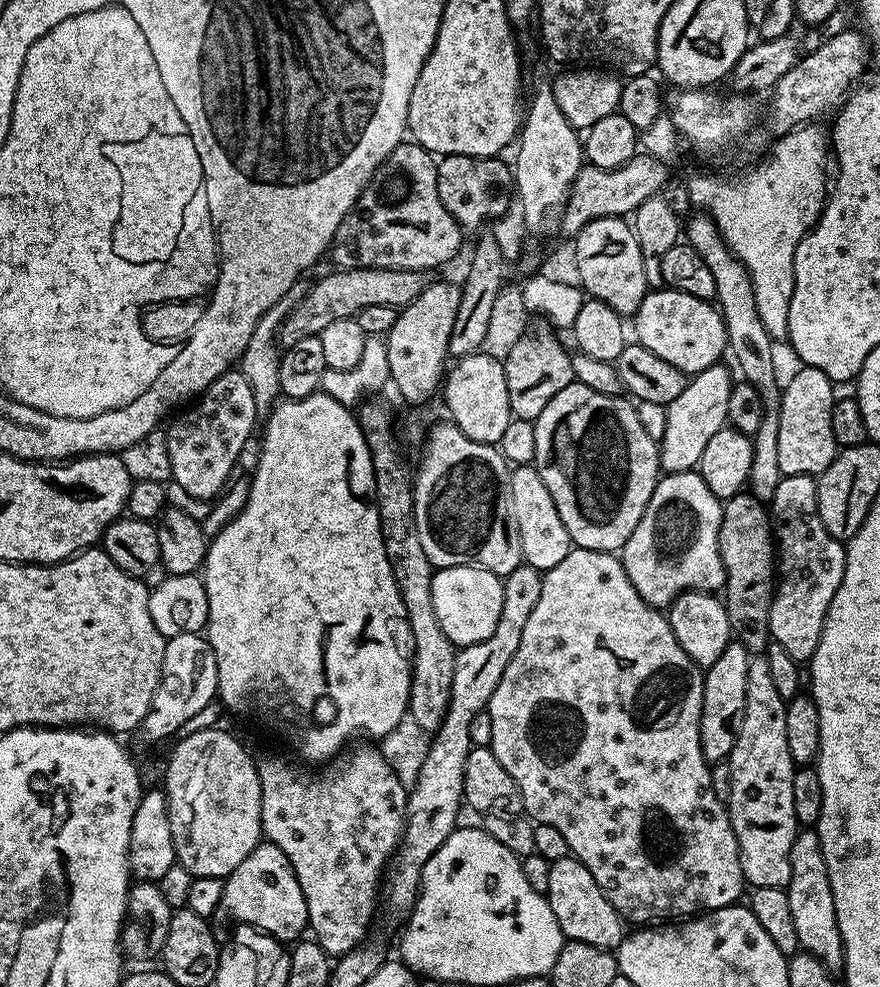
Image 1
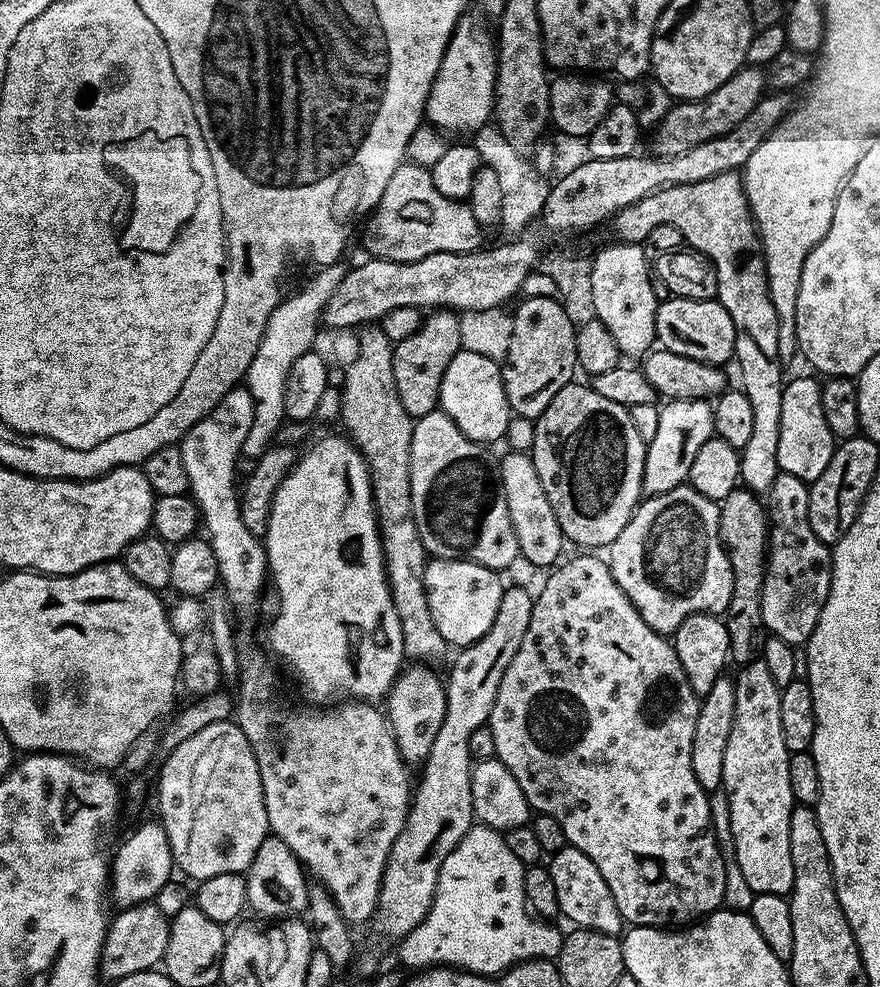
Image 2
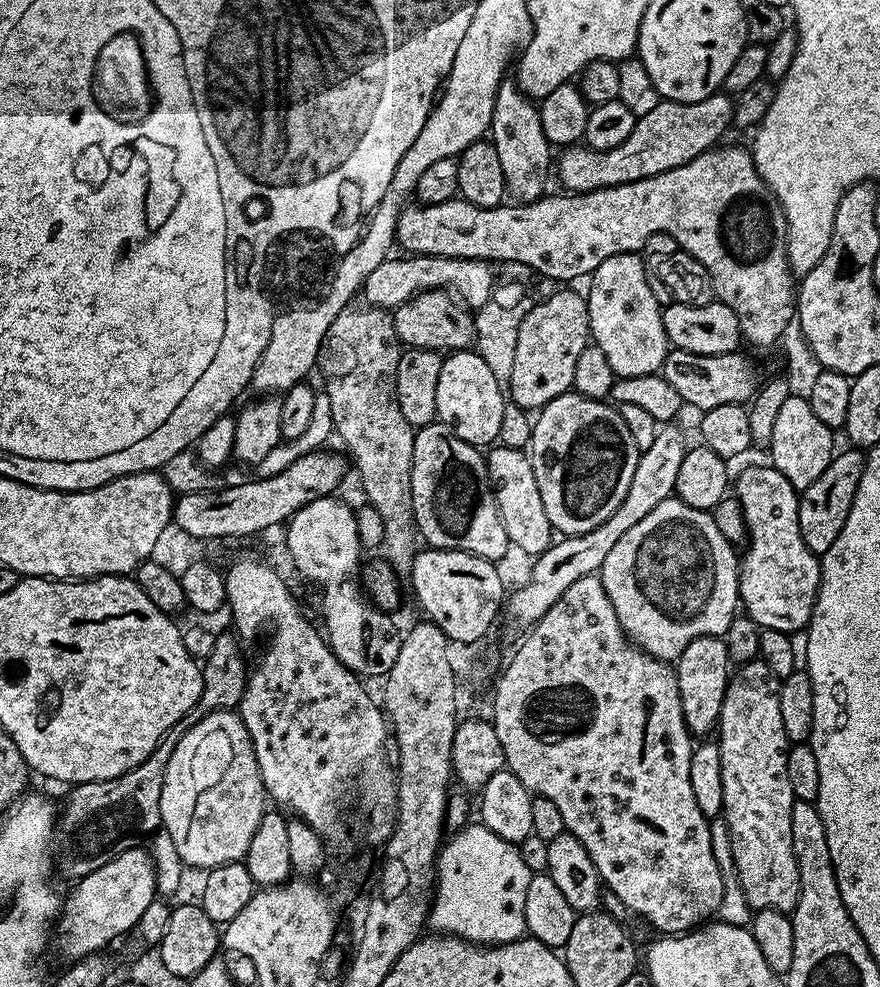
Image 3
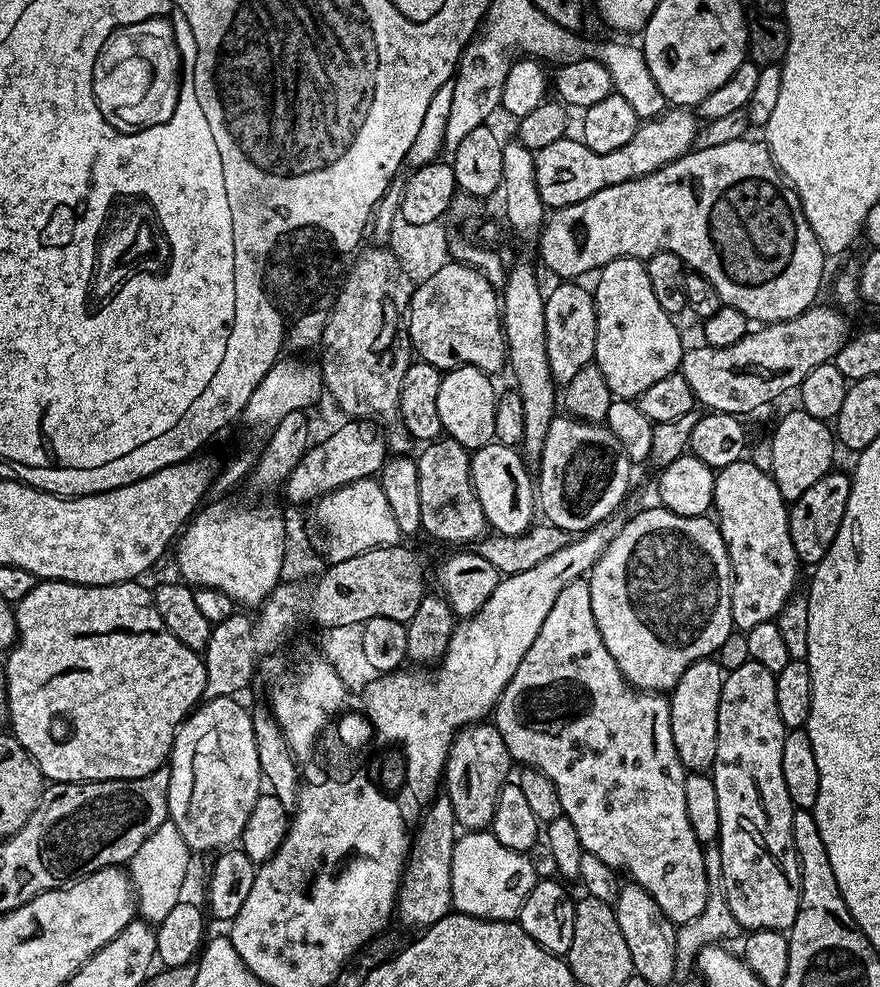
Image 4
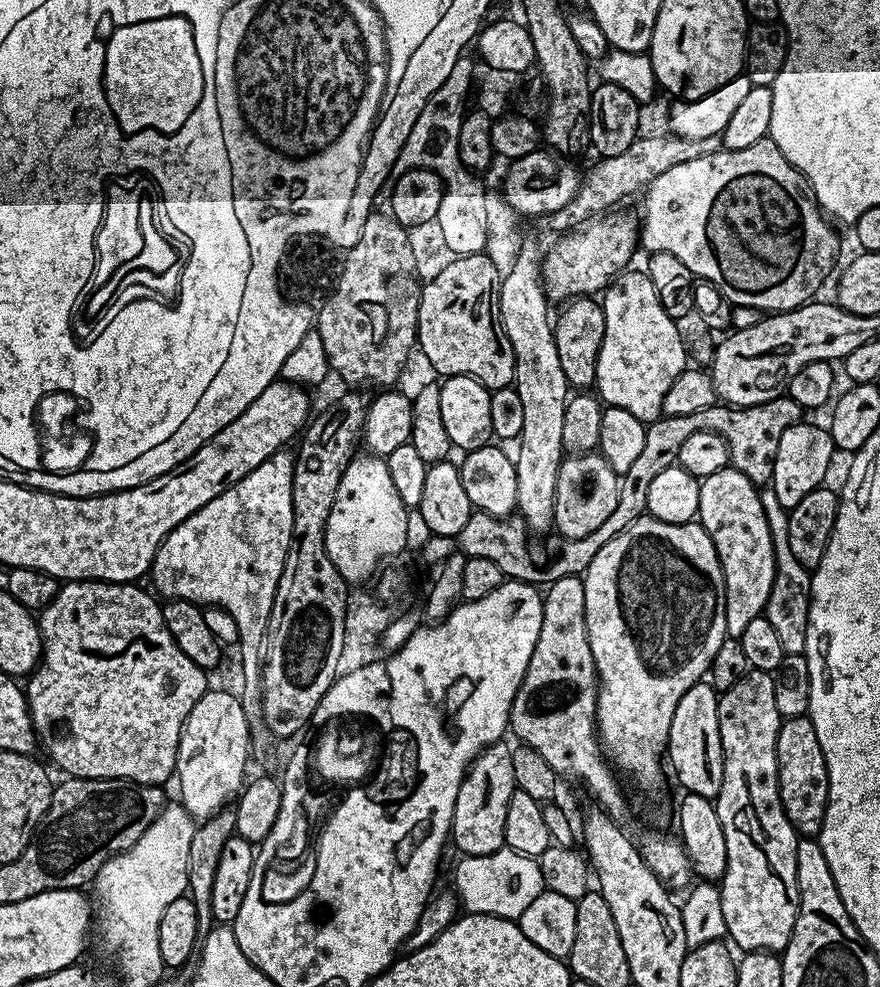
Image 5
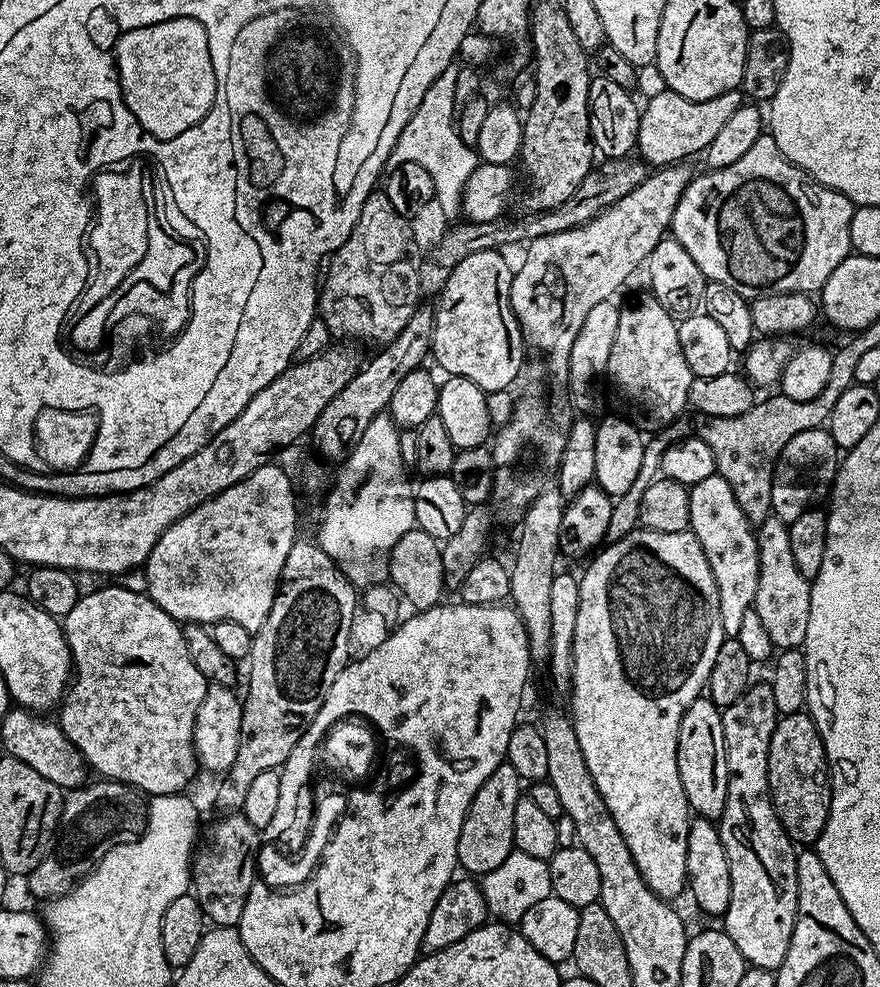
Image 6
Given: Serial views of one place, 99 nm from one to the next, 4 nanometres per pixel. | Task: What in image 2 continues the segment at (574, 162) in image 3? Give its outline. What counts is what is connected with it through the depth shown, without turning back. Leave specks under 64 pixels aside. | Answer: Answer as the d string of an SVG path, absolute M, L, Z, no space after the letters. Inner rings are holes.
M745 66L730 77L718 90L714 90L701 100L686 100L673 103L667 114L655 125L652 136L651 151L657 156L673 156L682 154L694 146L702 146L702 142L710 142L710 138L718 138L722 134L732 132L765 93L765 73L756 66Z

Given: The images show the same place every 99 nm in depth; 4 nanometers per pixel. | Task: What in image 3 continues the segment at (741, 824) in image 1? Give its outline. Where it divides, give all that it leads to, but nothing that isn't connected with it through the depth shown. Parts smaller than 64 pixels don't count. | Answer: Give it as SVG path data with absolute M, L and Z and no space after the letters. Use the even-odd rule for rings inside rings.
M757 658L741 664L731 673L728 688L722 698L718 725L718 743L722 758L722 820L728 823L728 844L732 847L732 864L740 879L740 892L752 910L773 908L791 913L800 897L798 866L790 838L790 810L794 799L787 773L787 756L790 742L782 730L782 713L778 711L780 680L770 666Z

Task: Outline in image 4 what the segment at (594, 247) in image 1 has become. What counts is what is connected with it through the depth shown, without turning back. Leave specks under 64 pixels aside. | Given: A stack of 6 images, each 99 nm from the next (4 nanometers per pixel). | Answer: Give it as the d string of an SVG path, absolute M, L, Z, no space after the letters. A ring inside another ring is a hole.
M617 256L616 259L611 260L606 267L599 269L594 299L596 301L596 359L594 363L602 370L602 378L606 378L606 386L610 386L613 397L621 400L636 400L643 392L650 390L650 386L654 386L654 382L666 378L671 372L679 369L680 360L686 351L686 344L680 341L680 332L676 329L677 321L669 316L666 310L662 310L661 304L658 303L658 298L654 298L654 286L650 286L650 274L645 261L635 260L632 256Z

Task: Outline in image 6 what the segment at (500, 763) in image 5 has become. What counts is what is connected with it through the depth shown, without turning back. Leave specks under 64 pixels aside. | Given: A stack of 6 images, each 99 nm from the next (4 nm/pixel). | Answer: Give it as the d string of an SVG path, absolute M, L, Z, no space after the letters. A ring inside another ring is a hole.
M507 762L498 766L486 782L474 794L474 802L470 802L470 810L462 822L462 834L458 834L457 865L465 868L465 873L476 878L483 878L490 870L502 866L506 858L514 850L514 806L518 806L522 795L522 781L518 770Z

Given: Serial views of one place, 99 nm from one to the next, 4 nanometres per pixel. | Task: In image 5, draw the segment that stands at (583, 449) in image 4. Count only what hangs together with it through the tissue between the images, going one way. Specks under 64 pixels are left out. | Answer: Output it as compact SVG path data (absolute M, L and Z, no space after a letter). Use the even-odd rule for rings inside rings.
M599 451L582 452L565 455L558 470L558 484L554 486L554 518L555 531L565 540L570 538L586 538L586 534L594 534L610 514L614 514L614 506L618 506L620 493L620 476L606 462Z

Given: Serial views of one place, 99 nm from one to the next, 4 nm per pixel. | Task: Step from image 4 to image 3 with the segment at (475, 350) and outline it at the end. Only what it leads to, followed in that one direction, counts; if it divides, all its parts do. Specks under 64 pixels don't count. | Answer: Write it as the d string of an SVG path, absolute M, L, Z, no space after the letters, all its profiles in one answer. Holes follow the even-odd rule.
M448 290L419 292L411 296L405 304L395 309L392 321L401 345L409 348L429 348L441 354L451 354L467 349L476 339L473 313L463 303L457 302Z

